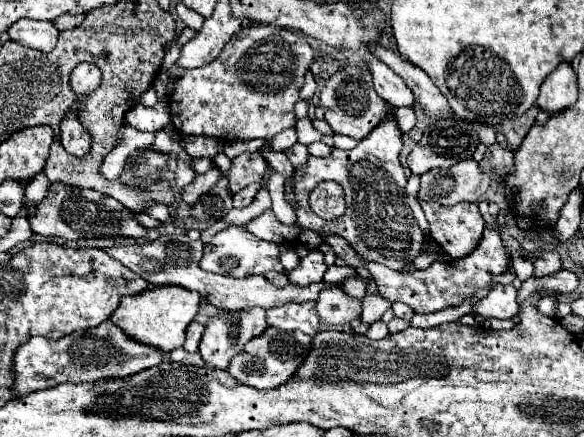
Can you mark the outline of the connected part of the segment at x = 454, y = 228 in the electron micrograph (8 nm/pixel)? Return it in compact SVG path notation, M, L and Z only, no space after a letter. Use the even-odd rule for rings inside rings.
M421 202L427 216L431 236L443 244L447 254L463 258L475 250L483 234L483 218L477 204L459 202L455 206L441 206L437 202Z

